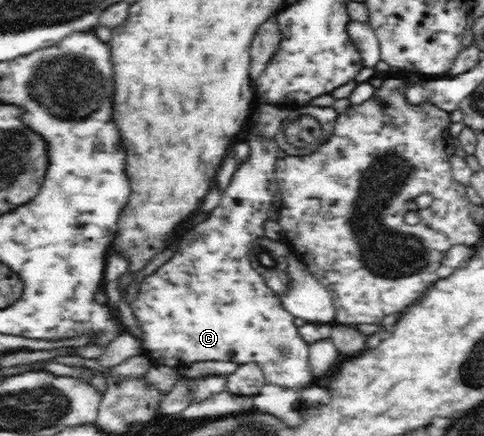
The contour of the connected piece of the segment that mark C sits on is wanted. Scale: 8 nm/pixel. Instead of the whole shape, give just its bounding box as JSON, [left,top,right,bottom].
[130,108,315,388]

